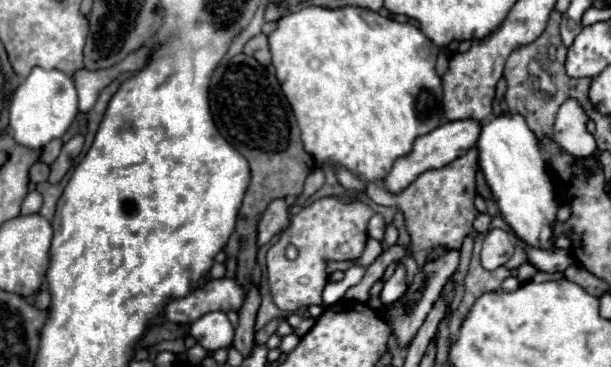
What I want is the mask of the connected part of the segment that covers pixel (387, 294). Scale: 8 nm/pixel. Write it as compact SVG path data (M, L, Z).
M399 264L397 270L393 272L393 276L385 282L379 298L385 306L389 304L395 304L403 294L405 294L405 288L407 288L407 282L405 282L405 268Z

